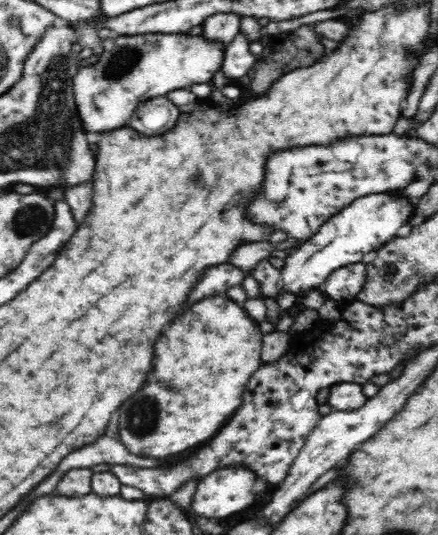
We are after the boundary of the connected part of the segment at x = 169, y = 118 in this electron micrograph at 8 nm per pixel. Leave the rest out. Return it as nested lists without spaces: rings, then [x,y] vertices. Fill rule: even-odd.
[[[155,97],[141,103],[127,125],[146,136],[161,134],[177,123],[181,113],[167,97]]]

